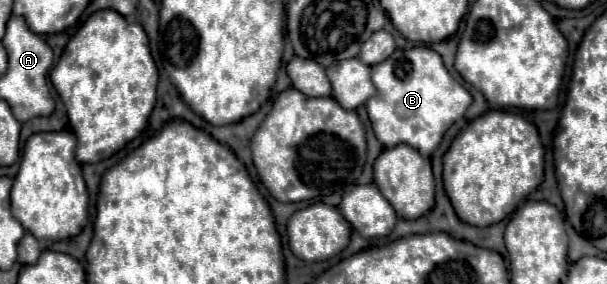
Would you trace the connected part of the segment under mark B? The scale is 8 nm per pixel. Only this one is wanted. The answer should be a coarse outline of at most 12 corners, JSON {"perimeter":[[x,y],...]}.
{"perimeter":[[426,47],[372,65],[378,141],[432,155],[472,95]]}

